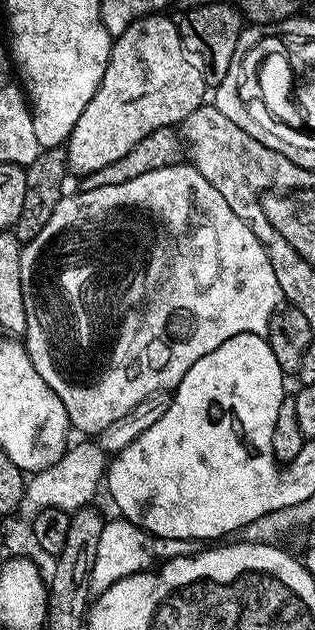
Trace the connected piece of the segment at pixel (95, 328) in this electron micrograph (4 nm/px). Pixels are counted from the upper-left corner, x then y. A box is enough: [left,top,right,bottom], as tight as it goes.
[22,161,282,433]

